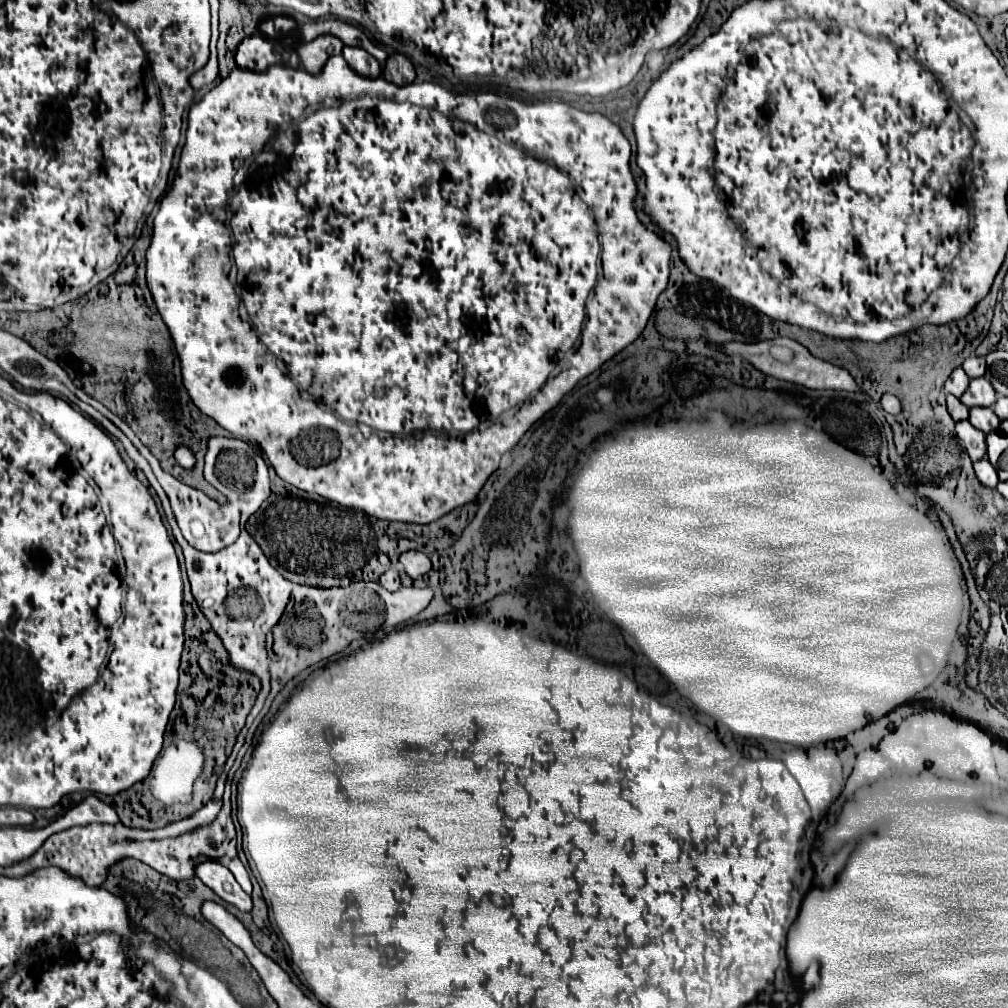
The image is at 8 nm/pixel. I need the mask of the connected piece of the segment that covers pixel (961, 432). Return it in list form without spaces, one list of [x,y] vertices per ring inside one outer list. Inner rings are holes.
[[[970,421],[956,423],[956,437],[964,445],[964,449],[972,461],[978,461],[986,455],[986,437],[982,431],[972,427]]]

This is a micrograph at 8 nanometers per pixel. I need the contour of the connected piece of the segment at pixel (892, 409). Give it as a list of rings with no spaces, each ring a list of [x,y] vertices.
[[[888,393],[880,397],[880,407],[882,407],[886,413],[890,413],[890,415],[900,413],[900,401],[898,401],[894,395],[888,395]]]

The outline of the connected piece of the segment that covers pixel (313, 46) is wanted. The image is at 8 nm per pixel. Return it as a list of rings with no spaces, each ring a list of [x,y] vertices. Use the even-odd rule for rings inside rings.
[[[322,35],[322,37],[316,37],[314,41],[310,43],[304,43],[298,47],[298,57],[300,57],[300,63],[302,67],[316,75],[322,71],[322,67],[326,65],[326,61],[332,57],[332,55],[340,55],[342,53],[342,47],[344,43],[334,37],[334,35]]]

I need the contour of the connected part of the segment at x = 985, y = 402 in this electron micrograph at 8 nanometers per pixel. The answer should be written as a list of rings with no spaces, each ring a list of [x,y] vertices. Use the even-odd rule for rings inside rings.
[[[978,377],[978,379],[970,381],[970,385],[968,385],[966,393],[960,397],[960,401],[970,409],[972,407],[992,407],[996,401],[996,393],[986,377]]]

